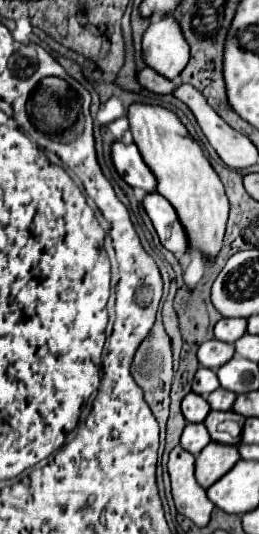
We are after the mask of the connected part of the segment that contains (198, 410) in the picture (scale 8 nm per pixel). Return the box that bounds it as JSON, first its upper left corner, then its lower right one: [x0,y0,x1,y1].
[181,393,211,423]

